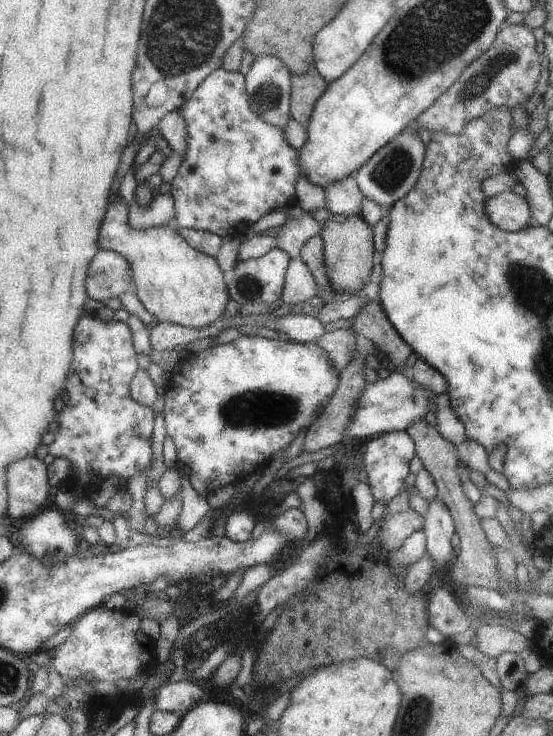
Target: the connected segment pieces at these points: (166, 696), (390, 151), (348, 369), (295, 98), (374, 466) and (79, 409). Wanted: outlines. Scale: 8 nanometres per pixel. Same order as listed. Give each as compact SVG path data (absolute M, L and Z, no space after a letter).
M165 680L155 692L153 704L157 710L181 715L195 703L198 703L201 696L203 696L203 690L193 682L188 680L169 682Z
M409 124L369 156L359 168L356 168L352 172L351 178L360 188L363 197L389 208L413 186L419 176L423 157L423 143Z
M363 337L356 338L356 347L353 351L354 355L351 360L338 372L338 385L334 394L330 396L321 412L317 414L317 418L304 431L302 451L306 453L312 453L329 445L334 445L344 438L343 431L350 421L350 417L353 416L358 396L366 385L363 377L363 367L366 367L366 356L367 354L375 353L372 342Z
M311 65L303 74L291 75L288 114L303 127L308 123L315 102L323 94L328 83Z
M389 431L367 439L360 462L361 468L367 475L367 484L375 501L381 500L386 504L401 490L403 479L408 473L408 463L413 456L415 456L414 444L405 431Z
M90 312L81 315L78 320L73 331L72 359L64 386L67 404L56 410L58 427L53 441L47 445L47 452L55 458L69 459L73 484L80 486L83 494L87 492L91 495L106 478L118 478L122 482L120 488L125 488L131 477L147 473L151 462L153 412L151 407L140 405L129 396L128 386L138 369L129 325L113 320L99 322Z

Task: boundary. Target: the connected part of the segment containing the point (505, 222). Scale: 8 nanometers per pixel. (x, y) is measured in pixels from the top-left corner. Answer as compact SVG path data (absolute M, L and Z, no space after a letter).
M513 191L486 198L482 210L491 224L504 231L518 231L531 224L528 204Z

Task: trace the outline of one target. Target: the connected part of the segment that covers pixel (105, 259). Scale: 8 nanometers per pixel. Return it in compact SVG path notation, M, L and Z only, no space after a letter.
M97 249L84 283L86 295L104 304L114 305L120 294L135 292L128 261L109 249Z

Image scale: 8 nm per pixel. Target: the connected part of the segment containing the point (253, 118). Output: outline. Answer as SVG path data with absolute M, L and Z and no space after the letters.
M221 68L210 72L190 97L178 108L186 124L186 153L170 180L173 220L177 227L207 231L217 236L237 236L237 224L248 226L263 214L277 208L290 207L294 186L299 178L298 150L285 141L281 127L265 122L250 109L245 92L244 76Z

